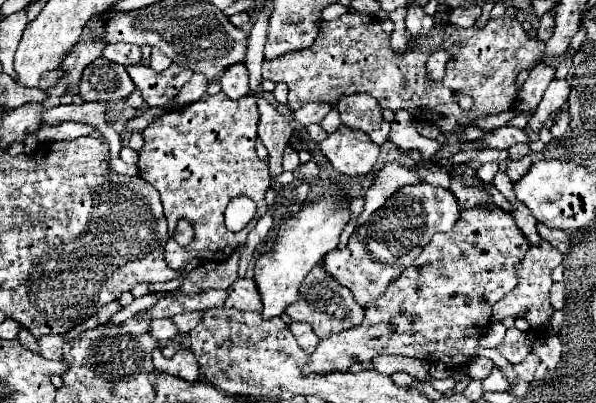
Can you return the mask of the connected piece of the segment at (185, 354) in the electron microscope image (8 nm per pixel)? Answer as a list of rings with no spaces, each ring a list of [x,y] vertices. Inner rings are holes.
[[[157,347],[152,353],[152,361],[156,371],[166,371],[166,375],[174,375],[180,379],[186,379],[188,383],[198,381],[198,363],[190,349],[180,349],[174,357],[166,359],[162,357],[161,349]]]

